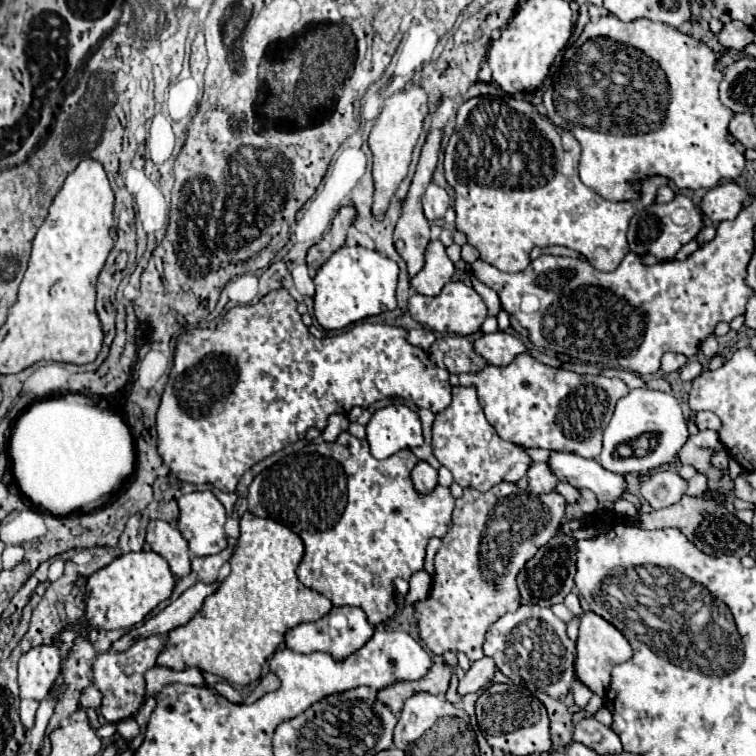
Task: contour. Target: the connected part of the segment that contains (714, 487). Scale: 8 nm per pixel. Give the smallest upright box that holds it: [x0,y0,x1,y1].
[678,431,734,503]

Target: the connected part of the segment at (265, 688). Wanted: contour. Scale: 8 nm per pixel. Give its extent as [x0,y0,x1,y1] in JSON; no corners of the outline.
[246,672,280,704]

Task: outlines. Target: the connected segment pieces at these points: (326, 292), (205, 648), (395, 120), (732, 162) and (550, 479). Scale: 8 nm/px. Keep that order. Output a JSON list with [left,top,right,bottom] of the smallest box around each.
[[314,247,398,329],[158,511,332,685],[368,85,428,221],[542,15,746,201],[516,463,558,495]]

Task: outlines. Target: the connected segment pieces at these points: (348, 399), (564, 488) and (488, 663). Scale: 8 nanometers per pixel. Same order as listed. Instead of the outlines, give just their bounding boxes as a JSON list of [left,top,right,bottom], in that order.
[[156,289,450,493],[556,481,580,501],[458,657,496,697]]

